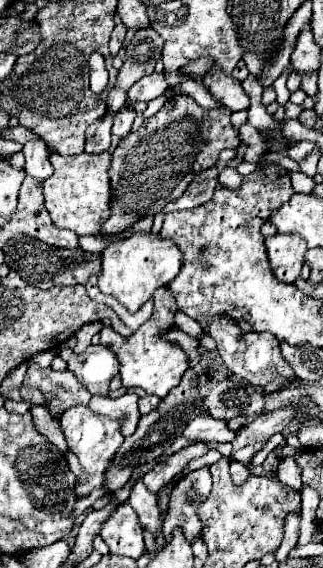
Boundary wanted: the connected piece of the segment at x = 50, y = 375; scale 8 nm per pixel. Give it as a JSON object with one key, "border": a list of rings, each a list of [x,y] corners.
{"border":[[[31,361],[27,363],[27,375],[23,385],[25,387],[37,385],[47,397],[51,411],[57,411],[59,415],[73,405],[87,405],[91,397],[91,393],[77,381],[77,377],[69,369],[65,371],[55,371],[51,367],[43,369]]]}

